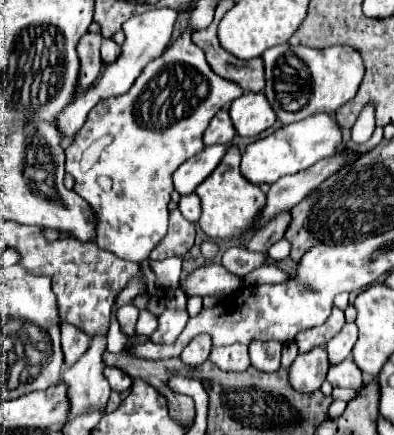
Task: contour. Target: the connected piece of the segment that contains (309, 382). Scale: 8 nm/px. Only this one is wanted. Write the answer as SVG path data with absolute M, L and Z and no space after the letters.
M314 348L298 358L290 366L290 384L298 392L316 392L328 372L328 356L324 348Z

